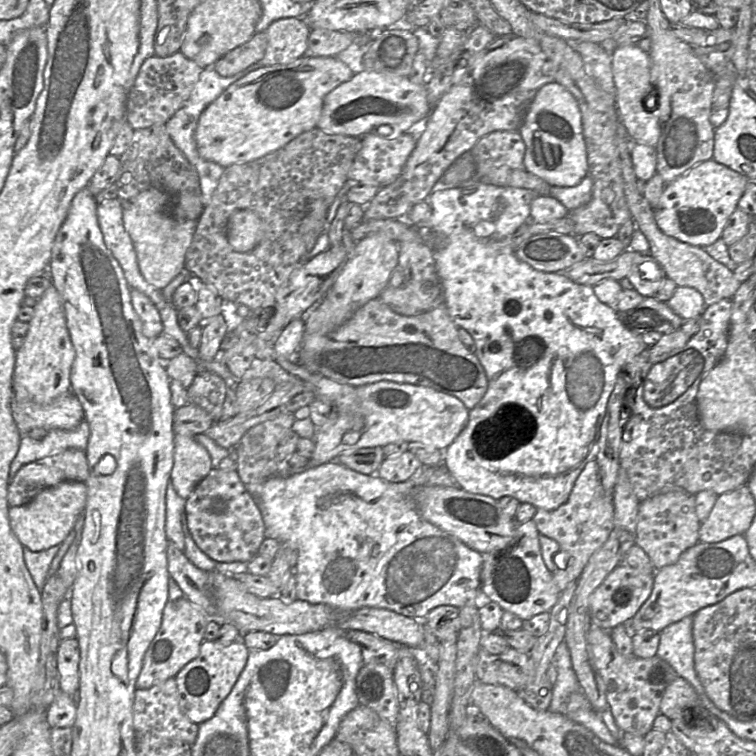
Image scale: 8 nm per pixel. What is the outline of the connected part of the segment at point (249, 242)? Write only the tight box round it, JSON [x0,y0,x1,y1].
[228,210,264,252]

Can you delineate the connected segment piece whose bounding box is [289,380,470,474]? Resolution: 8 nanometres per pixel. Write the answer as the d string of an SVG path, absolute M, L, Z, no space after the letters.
M382 380L356 387L356 391L359 400L358 413L338 413L331 423L317 428L314 437L315 449L308 464L303 467L289 467L290 473L299 473L330 462L345 451L366 447L384 447L389 443L399 441L421 442L429 447L445 451L463 430L469 419L470 410L460 399L427 386Z

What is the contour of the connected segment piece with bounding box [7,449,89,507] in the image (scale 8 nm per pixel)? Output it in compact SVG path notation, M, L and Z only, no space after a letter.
M67 449L22 466L8 486L9 506L23 506L42 490L62 481L85 482L89 475L86 452Z

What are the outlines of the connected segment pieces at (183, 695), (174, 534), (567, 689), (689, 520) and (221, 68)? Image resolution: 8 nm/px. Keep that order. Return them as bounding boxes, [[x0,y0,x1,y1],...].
[[175,638,249,725],[165,483,186,550],[549,640,620,745],[635,490,701,570],[213,32,267,77]]

